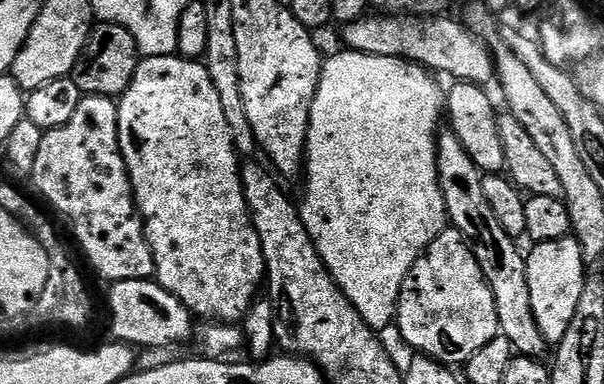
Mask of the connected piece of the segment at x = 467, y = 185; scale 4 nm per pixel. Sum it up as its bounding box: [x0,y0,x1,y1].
[436,128,548,359]

